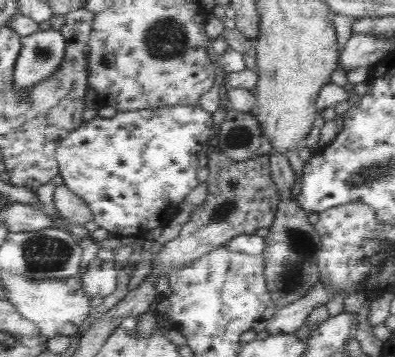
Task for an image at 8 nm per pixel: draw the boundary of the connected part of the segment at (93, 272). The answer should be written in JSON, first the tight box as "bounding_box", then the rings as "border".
{"bounding_box":[80,257,117,298],"border":[[[93,257],[80,272],[80,289],[89,298],[109,296],[115,290],[117,273],[113,261]]]}

